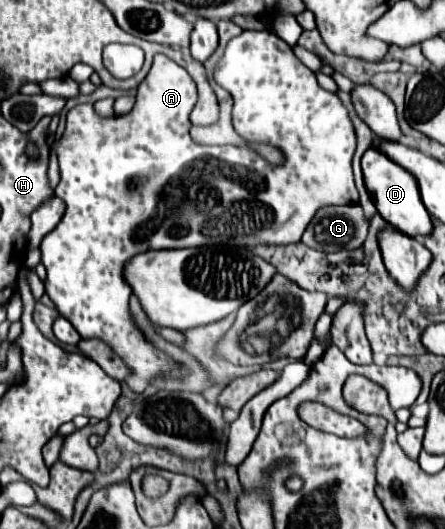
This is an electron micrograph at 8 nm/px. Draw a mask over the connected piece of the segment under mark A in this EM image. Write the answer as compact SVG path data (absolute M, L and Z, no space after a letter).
M262 29L262 31L242 31L238 37L234 37L226 51L224 57L220 59L218 67L216 67L216 81L220 85L224 85L224 89L234 97L234 111L232 111L232 123L234 129L240 131L240 135L248 141L260 141L260 143L268 143L274 145L278 149L284 151L286 155L286 163L284 165L270 165L266 163L258 153L254 153L252 149L242 149L242 147L232 147L232 145L224 145L224 147L204 147L198 145L190 139L190 111L196 105L196 85L192 81L192 77L188 75L188 71L184 67L180 67L178 63L174 63L172 59L168 59L166 55L156 55L150 73L146 75L146 79L140 83L138 87L138 97L136 97L136 105L130 113L126 115L114 115L114 117L100 117L92 105L76 105L74 109L68 111L66 117L66 131L64 135L52 143L52 151L58 157L60 163L60 183L54 189L56 197L60 197L66 203L66 213L60 219L60 223L42 239L40 243L40 251L42 251L42 263L46 267L46 293L50 295L50 299L54 301L56 309L60 311L62 317L66 317L76 331L80 333L80 337L98 337L102 341L106 341L134 371L132 377L126 379L128 387L140 395L154 391L152 387L152 379L156 377L184 377L186 369L182 369L176 361L172 361L168 355L156 351L146 339L144 335L138 331L138 327L132 321L132 315L128 311L128 299L132 295L132 289L128 287L128 283L122 277L122 269L124 263L144 251L150 249L184 249L184 247L202 247L202 245L216 245L216 243L228 243L230 247L256 247L256 245L290 245L290 243L298 243L304 229L308 227L310 219L314 217L314 213L318 211L318 207L326 207L326 205L348 205L348 203L356 203L358 201L358 191L354 185L354 175L352 175L352 155L356 149L356 135L352 129L352 121L348 117L346 107L342 105L342 101L322 89L314 77L312 71L308 71L308 67L304 63L300 63L300 59L296 59L292 47L288 43L284 43L276 33Z

